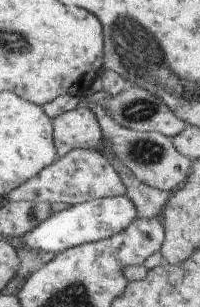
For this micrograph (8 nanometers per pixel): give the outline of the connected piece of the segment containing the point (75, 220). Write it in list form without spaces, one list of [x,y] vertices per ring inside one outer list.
[[[125,194],[92,199],[80,204],[73,204],[62,211],[53,212],[19,239],[22,241],[23,250],[41,253],[49,251],[49,253],[55,254],[70,247],[111,237],[123,231],[135,218],[135,205]]]

